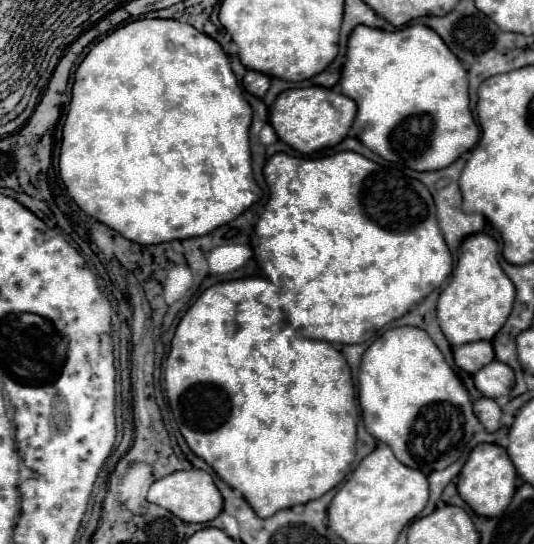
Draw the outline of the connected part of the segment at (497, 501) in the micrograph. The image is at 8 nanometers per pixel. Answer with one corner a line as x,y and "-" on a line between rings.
477,444
471,450
471,454
459,474
457,490
459,490
459,496
469,504
469,508
475,514
493,518
493,516
501,514
505,510
505,506
509,506
513,492
515,492
515,482
517,482
517,472
515,472
513,462
509,462
507,450
497,444

